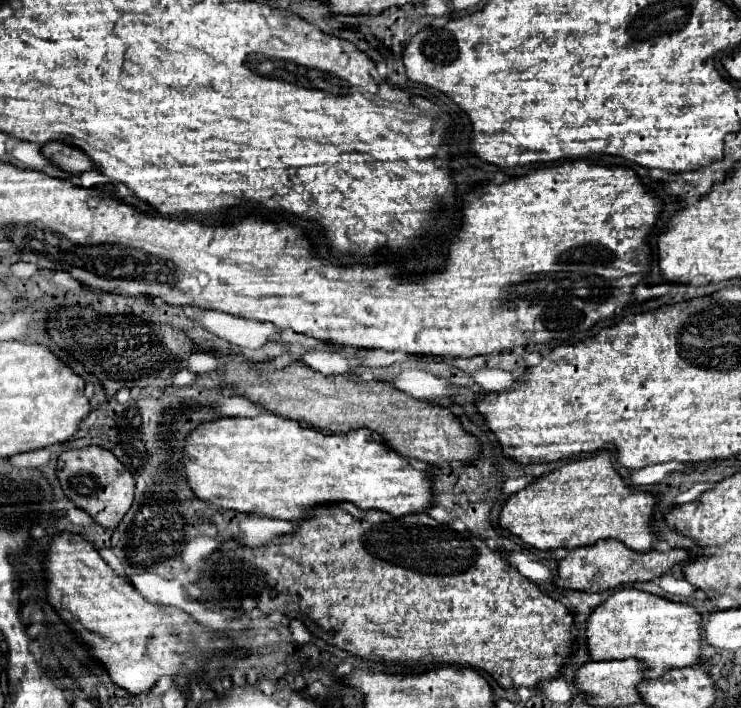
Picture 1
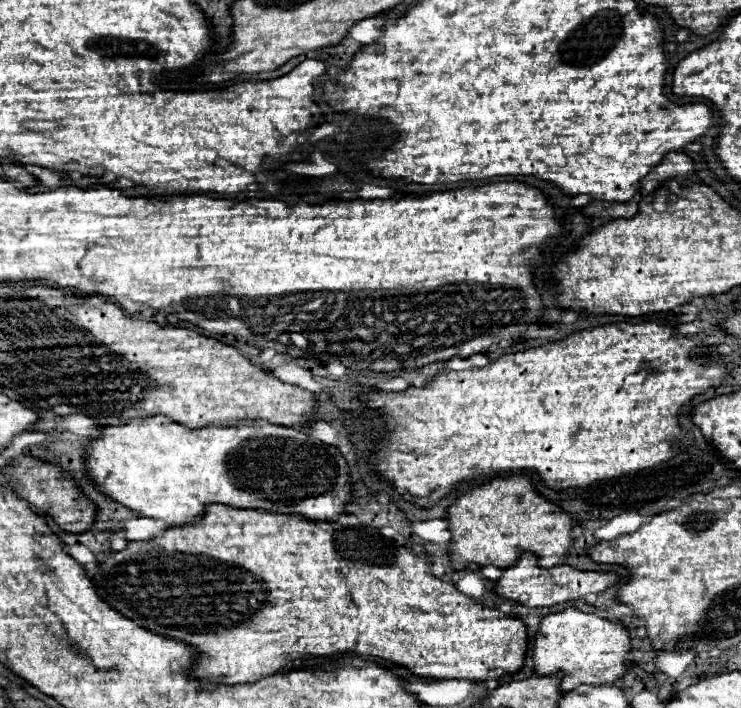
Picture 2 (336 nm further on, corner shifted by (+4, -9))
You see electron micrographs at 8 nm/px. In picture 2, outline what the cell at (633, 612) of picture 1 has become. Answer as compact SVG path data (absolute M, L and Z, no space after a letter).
M565 608L541 620L533 640L533 666L539 674L547 676L563 672L561 690L571 692L571 688L583 684L599 686L621 680L631 666L631 650L631 634L623 622L599 618L577 608Z

